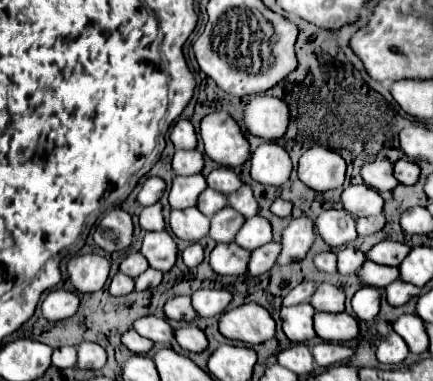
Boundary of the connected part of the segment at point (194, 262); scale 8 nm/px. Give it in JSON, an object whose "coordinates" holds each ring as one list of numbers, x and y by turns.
{"coordinates":[[192,244,182,252,182,258,188,268,196,268,204,260,204,248,200,244]]}

